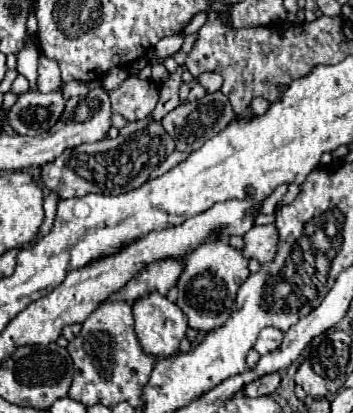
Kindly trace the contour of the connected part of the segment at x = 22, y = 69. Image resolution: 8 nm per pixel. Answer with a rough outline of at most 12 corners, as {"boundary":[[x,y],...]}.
{"boundary":[[29,38],[17,52],[17,72],[35,88],[39,54]]}

